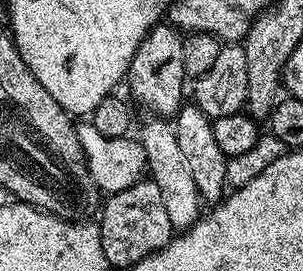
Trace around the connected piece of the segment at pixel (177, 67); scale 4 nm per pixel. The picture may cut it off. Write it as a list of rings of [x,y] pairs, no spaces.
[[[172,25],[152,27],[143,37],[139,49],[129,66],[127,76],[128,94],[134,100],[138,99],[145,107],[150,107],[157,117],[173,117],[181,110],[183,98],[181,94],[187,91],[187,76],[183,69],[183,35]]]

